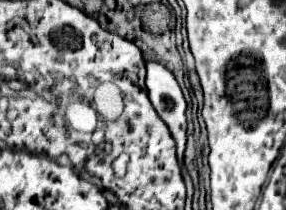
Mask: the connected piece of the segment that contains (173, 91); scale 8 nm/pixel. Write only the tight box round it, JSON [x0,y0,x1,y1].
[147,61,187,163]

